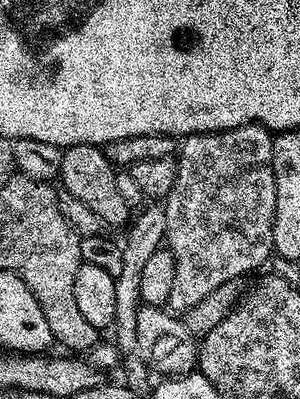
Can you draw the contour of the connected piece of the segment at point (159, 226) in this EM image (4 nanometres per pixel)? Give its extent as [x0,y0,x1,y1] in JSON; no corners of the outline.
[114,203,168,355]

